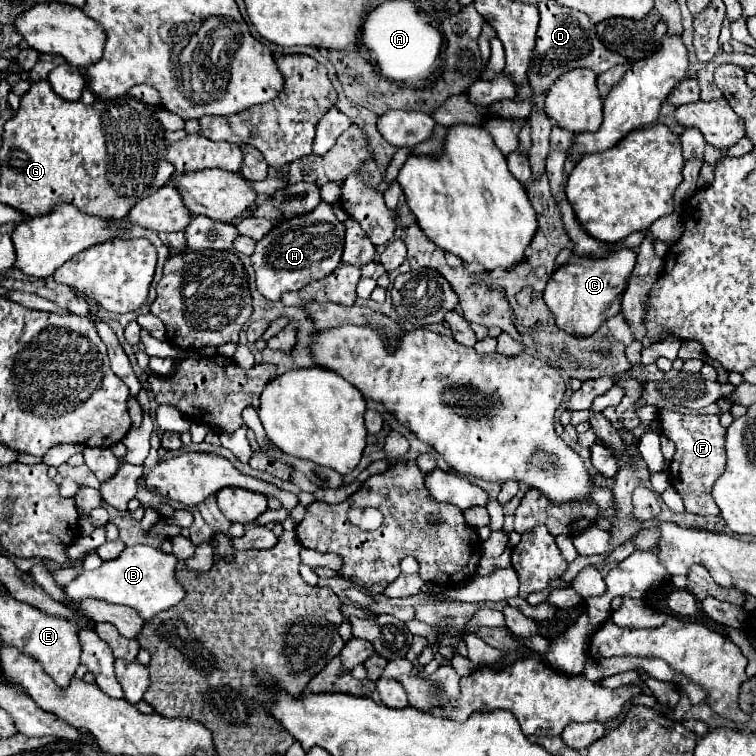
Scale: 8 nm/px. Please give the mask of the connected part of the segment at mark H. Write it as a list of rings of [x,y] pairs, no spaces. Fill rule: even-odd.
[[[319,207],[303,217],[293,217],[277,225],[265,239],[257,241],[255,253],[251,255],[251,263],[257,273],[257,289],[269,301],[279,301],[285,291],[299,291],[305,285],[319,281],[331,271],[335,271],[341,263],[345,229],[341,223],[333,223],[333,211],[329,207]]]

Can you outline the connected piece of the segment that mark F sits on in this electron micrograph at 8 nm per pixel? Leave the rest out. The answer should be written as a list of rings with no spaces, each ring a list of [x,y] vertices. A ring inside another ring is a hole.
[[[659,411],[661,433],[675,445],[675,457],[669,463],[669,481],[681,495],[685,511],[693,515],[719,515],[719,507],[711,497],[711,487],[725,471],[725,427],[719,423],[719,415],[683,415],[673,411]]]

